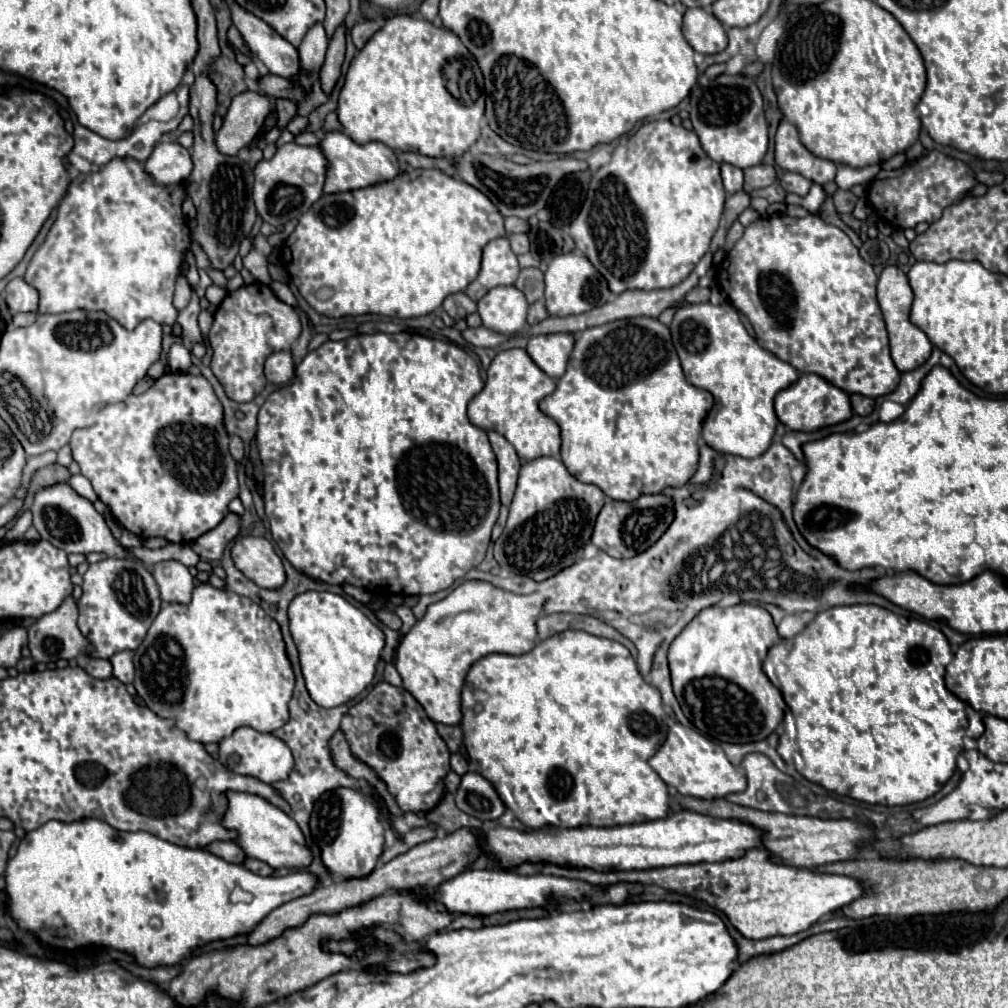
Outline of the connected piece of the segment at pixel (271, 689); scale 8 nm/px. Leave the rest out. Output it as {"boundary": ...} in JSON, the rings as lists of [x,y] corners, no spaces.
{"boundary":[[[198,584],[188,606],[162,604],[146,638],[138,650],[134,650],[134,668],[134,688],[146,706],[160,718],[174,720],[190,740],[200,744],[220,742],[240,726],[250,726],[258,732],[274,732],[288,722],[288,702],[294,692],[296,676],[278,622],[250,598],[222,592],[212,584]]]}

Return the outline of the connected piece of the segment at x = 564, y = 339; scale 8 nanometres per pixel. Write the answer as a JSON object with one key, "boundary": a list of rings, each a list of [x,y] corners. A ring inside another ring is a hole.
{"boundary":[[[540,334],[528,340],[526,352],[530,358],[552,378],[560,378],[566,372],[570,350],[574,348],[574,334]]]}

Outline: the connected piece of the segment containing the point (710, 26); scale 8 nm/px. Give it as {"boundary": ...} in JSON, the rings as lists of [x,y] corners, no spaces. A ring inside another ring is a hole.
{"boundary":[[[702,8],[686,10],[682,31],[688,44],[700,54],[718,54],[728,44],[720,20]]]}

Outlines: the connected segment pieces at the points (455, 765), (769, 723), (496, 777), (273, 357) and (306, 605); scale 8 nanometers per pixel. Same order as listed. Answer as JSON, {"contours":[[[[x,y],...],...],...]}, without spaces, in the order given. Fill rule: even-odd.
{"contours":[[[[452,754],[452,758],[450,758],[450,766],[452,766],[452,770],[456,772],[456,774],[466,774],[468,772],[468,762],[466,762],[466,758],[462,756],[462,754]]],[[[746,602],[728,608],[708,606],[674,638],[668,650],[674,694],[700,734],[744,744],[758,742],[776,730],[784,718],[784,700],[762,672],[762,662],[768,648],[780,640],[772,616]]],[[[566,630],[560,634],[554,634],[542,642],[538,642],[530,652],[512,656],[512,654],[488,654],[474,662],[468,670],[466,684],[462,688],[462,732],[464,732],[464,745],[466,748],[470,766],[474,772],[482,774],[488,778],[494,788],[498,790],[501,800],[510,810],[516,812],[516,818],[532,830],[542,830],[546,826],[624,826],[624,824],[638,824],[638,822],[650,822],[650,820],[660,820],[670,814],[670,796],[668,788],[662,782],[662,778],[650,768],[648,758],[660,748],[660,744],[666,740],[666,714],[662,708],[662,698],[660,692],[646,684],[640,678],[636,660],[632,654],[614,640],[600,638],[594,634],[588,634],[584,630]],[[470,686],[472,686],[472,698],[474,704],[480,704],[482,708],[474,708],[470,704]]],[[[274,352],[264,362],[264,376],[268,384],[286,384],[294,376],[292,358],[286,352]]],[[[307,591],[298,594],[288,608],[288,620],[290,620],[290,632],[296,642],[302,674],[306,680],[306,688],[312,696],[312,700],[322,708],[336,708],[340,704],[346,704],[354,696],[358,696],[374,678],[376,664],[380,660],[380,652],[384,648],[384,634],[382,630],[372,624],[356,606],[352,606],[348,600],[344,600],[338,594],[329,591]]]]}

